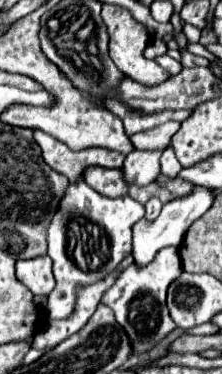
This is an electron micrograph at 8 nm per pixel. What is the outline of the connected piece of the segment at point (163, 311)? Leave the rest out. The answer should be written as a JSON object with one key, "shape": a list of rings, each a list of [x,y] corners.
{"shape":[[[165,247],[155,255],[155,259],[149,265],[139,267],[137,263],[133,263],[127,269],[123,269],[117,281],[103,293],[101,301],[113,309],[117,323],[125,327],[127,335],[131,335],[135,353],[151,349],[161,337],[175,329],[175,323],[165,305],[165,293],[169,283],[177,279],[181,273],[183,267],[179,251],[175,247]]]}

